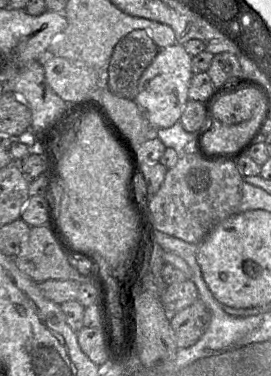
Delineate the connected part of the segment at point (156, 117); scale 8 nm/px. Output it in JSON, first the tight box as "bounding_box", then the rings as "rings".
{"bounding_box":[134,43,194,129],"rings":[[[175,43],[159,49],[152,63],[143,72],[134,101],[153,129],[169,128],[180,120],[189,100],[188,92],[194,75],[192,58],[183,45]]]}

